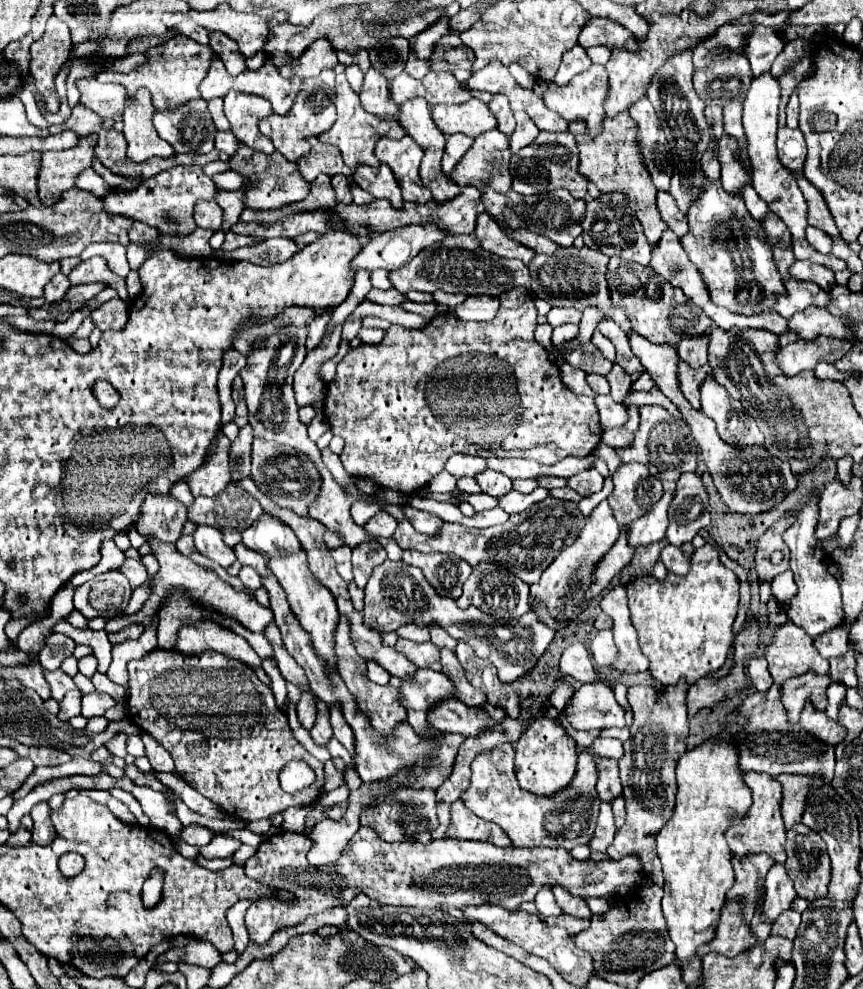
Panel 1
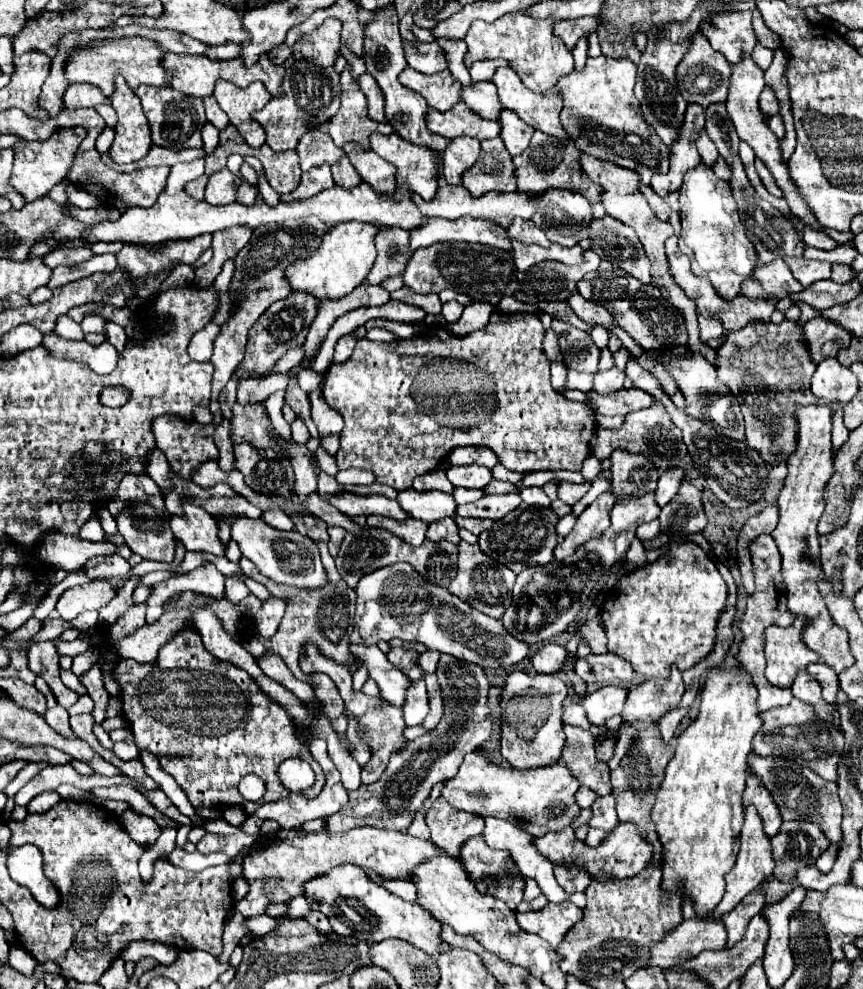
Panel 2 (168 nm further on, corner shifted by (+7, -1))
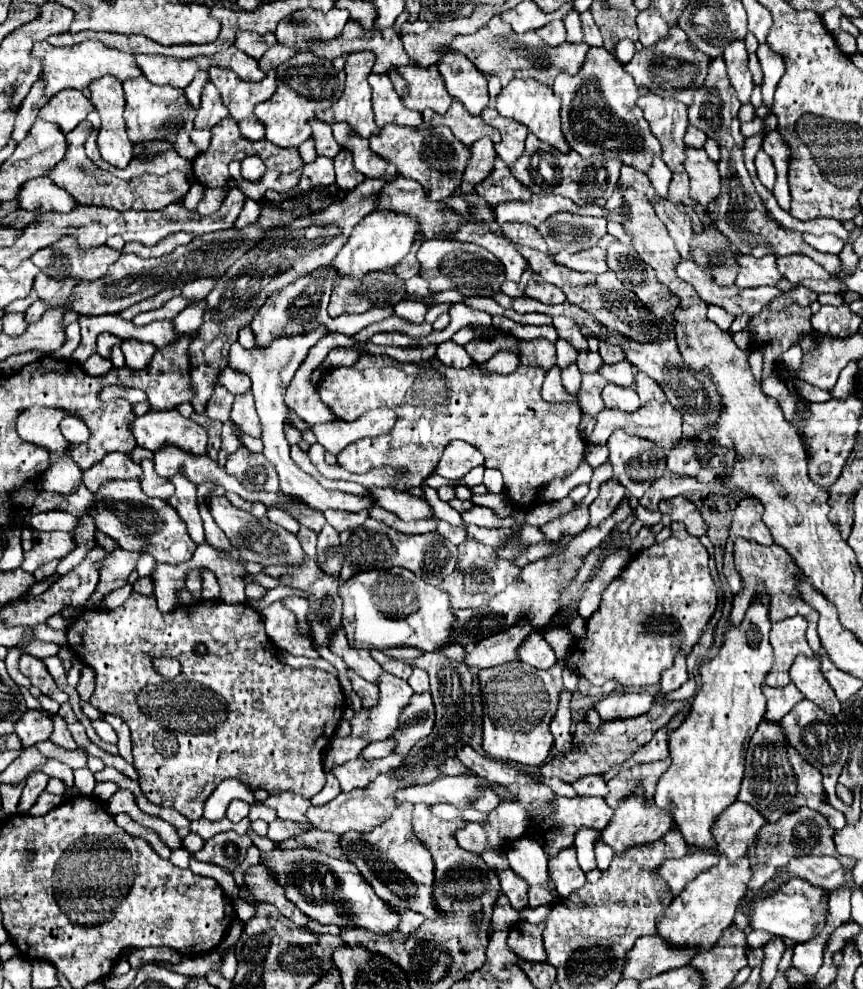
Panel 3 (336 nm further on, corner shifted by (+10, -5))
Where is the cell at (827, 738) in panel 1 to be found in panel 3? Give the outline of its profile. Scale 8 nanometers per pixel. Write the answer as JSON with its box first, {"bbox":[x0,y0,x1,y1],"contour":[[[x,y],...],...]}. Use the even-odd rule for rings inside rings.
{"bbox":[790,654,840,716],"contour":[[[818,654],[812,660],[800,656],[800,660],[794,660],[790,668],[790,678],[804,698],[818,704],[824,712],[828,712],[828,716],[836,716],[840,712],[840,702],[836,700],[830,684],[824,680],[818,662]]]}

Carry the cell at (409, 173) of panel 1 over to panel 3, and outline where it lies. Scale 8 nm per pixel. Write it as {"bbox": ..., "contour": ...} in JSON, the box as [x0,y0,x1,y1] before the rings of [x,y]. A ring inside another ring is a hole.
{"bbox":[370,126,468,200],"contour":[[[384,126],[378,134],[370,136],[370,150],[398,168],[402,178],[418,180],[426,190],[432,188],[432,196],[442,200],[460,186],[464,164],[468,162],[468,148],[460,144],[452,132],[444,126],[436,128],[410,128],[410,126]]]}

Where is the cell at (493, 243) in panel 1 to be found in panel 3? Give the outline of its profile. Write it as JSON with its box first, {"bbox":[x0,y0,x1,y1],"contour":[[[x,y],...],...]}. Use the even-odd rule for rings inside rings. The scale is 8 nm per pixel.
{"bbox":[552,248,608,274],"contour":[[[590,248],[590,250],[582,250],[576,254],[570,252],[558,252],[552,256],[552,262],[558,266],[566,266],[570,270],[578,270],[578,272],[592,272],[592,274],[602,274],[608,270],[606,262],[604,262],[606,250],[602,248]]]}

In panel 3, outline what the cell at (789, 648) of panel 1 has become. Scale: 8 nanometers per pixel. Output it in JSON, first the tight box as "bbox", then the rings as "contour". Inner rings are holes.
{"bbox":[766,616,814,688],"contour":[[[794,616],[788,620],[776,622],[770,630],[770,644],[774,648],[774,664],[766,676],[766,684],[774,688],[790,684],[788,670],[796,660],[796,656],[804,654],[808,658],[814,658],[814,652],[806,640],[804,616]]]}

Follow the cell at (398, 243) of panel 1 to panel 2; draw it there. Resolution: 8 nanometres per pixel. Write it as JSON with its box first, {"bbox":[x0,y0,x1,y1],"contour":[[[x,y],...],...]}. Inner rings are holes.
{"bbox":[411,216,511,252],"contour":[[[463,216],[459,220],[427,218],[419,228],[411,230],[411,250],[447,240],[479,242],[511,252],[511,238],[507,236],[507,230],[483,218],[473,218],[473,216]]]}

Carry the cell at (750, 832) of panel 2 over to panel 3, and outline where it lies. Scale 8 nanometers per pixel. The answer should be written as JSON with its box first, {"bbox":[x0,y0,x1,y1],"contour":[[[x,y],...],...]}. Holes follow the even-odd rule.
{"bbox":[658,866,752,948],"contour":[[[714,866],[696,876],[696,880],[686,884],[686,888],[672,900],[664,918],[660,918],[658,934],[678,946],[700,944],[702,948],[710,948],[720,938],[720,932],[734,922],[734,914],[748,890],[752,874],[750,866]]]}

